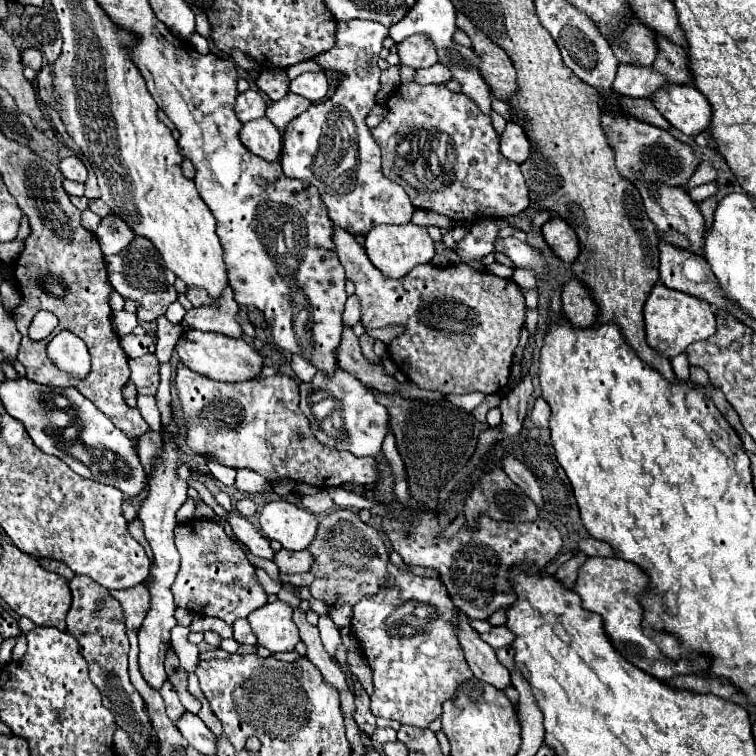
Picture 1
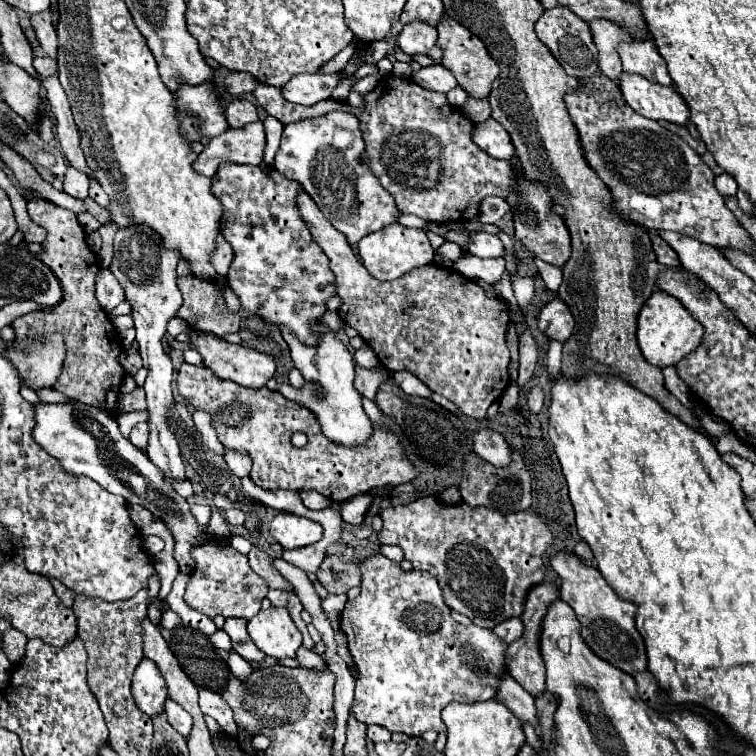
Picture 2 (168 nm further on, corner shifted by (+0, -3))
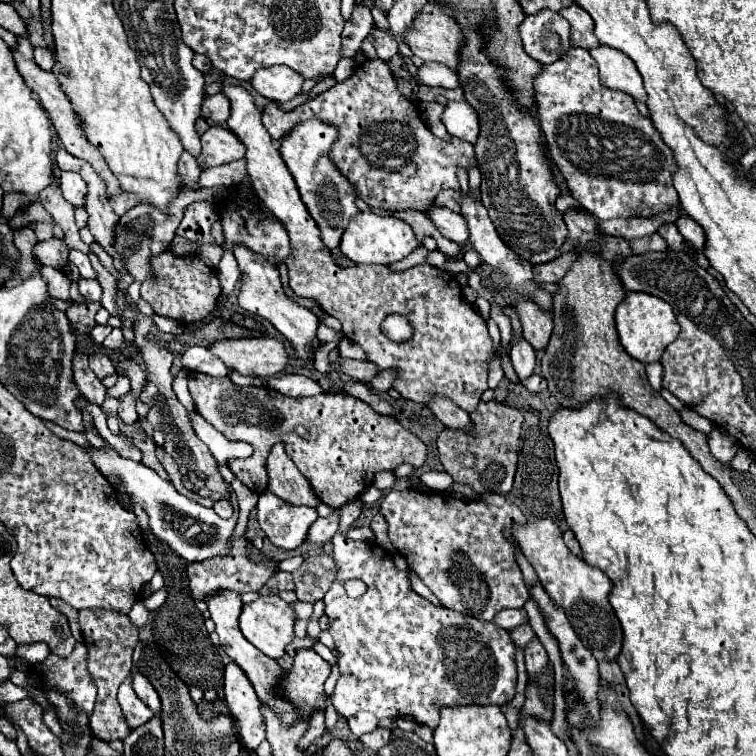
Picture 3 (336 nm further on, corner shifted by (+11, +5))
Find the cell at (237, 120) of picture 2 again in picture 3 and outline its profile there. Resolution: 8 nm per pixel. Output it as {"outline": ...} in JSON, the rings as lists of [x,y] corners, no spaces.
{"outline":[[[216,93],[204,99],[204,105],[202,105],[204,119],[214,123],[224,123],[228,119],[228,113],[230,113],[230,101],[224,99],[222,93]]]}

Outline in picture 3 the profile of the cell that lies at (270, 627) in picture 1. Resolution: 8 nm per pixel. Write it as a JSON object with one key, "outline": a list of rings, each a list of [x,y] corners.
{"outline":[[[278,595],[258,597],[256,601],[242,607],[240,631],[256,649],[260,649],[272,659],[280,659],[284,655],[286,645],[294,639],[294,615],[288,609],[288,603],[282,601]]]}

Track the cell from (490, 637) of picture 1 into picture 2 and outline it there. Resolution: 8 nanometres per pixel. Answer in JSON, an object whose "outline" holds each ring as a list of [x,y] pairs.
{"outline":[[[507,619],[507,621],[503,621],[501,625],[497,625],[495,629],[495,635],[501,639],[501,641],[505,641],[505,643],[513,643],[513,641],[517,641],[521,635],[523,635],[523,623],[521,623],[521,619]]]}

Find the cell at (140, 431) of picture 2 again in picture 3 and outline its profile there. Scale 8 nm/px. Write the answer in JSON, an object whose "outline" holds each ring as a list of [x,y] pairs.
{"outline":[[[130,393],[122,395],[122,403],[120,403],[120,409],[118,409],[118,415],[126,425],[136,423],[138,413],[136,413],[136,407],[134,407],[134,397]]]}

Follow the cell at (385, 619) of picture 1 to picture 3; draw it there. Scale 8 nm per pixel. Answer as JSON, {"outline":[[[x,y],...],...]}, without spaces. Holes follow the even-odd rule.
{"outline":[[[338,533],[332,543],[338,579],[324,595],[324,603],[326,615],[330,617],[330,635],[334,637],[336,653],[340,653],[340,677],[332,693],[332,705],[344,719],[352,717],[356,711],[370,711],[378,719],[408,715],[416,723],[434,730],[439,722],[440,707],[444,705],[506,705],[512,701],[516,693],[516,649],[508,631],[420,597],[410,585],[408,571],[398,571],[392,557],[376,543],[350,541],[342,533]],[[348,579],[362,579],[368,585],[360,599],[346,595],[344,583]]]}

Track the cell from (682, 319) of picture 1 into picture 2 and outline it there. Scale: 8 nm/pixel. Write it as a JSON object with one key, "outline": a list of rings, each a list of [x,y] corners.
{"outline":[[[653,291],[653,295],[645,301],[637,317],[637,343],[643,357],[651,365],[659,367],[677,365],[685,355],[689,355],[699,345],[701,333],[703,325],[699,325],[699,321],[695,321],[687,313],[687,309],[683,309],[683,305],[679,305],[679,301],[675,301],[675,297],[667,293]]]}

